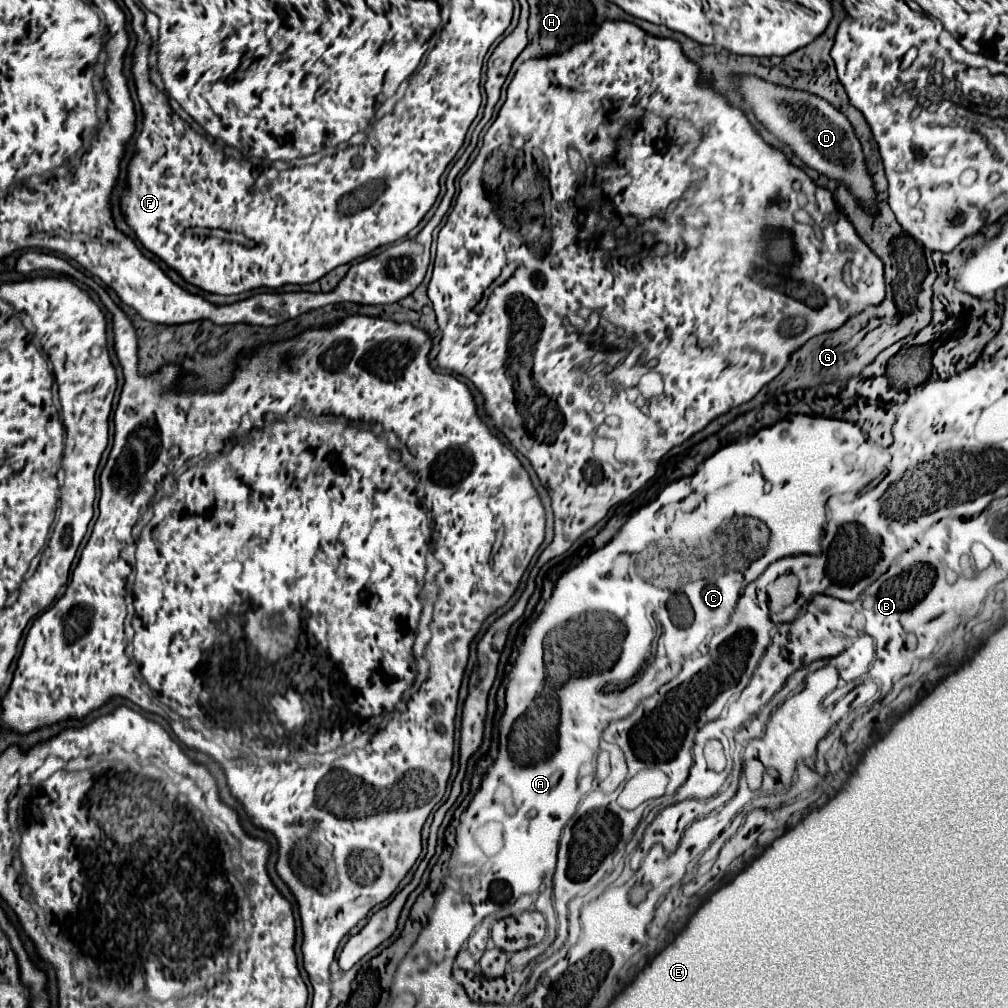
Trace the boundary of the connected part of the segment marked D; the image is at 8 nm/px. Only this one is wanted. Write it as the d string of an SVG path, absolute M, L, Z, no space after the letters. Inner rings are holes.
M745 76L739 80L739 84L745 100L751 104L753 112L757 114L757 120L763 122L771 134L775 134L779 140L789 144L793 152L807 166L815 168L817 172L825 174L831 180L845 182L847 188L859 198L861 206L873 210L875 190L871 176L865 168L861 144L857 144L857 136L849 120L845 120L845 116L841 116L837 108L833 108L829 102L825 102L819 96L769 84L757 76Z

